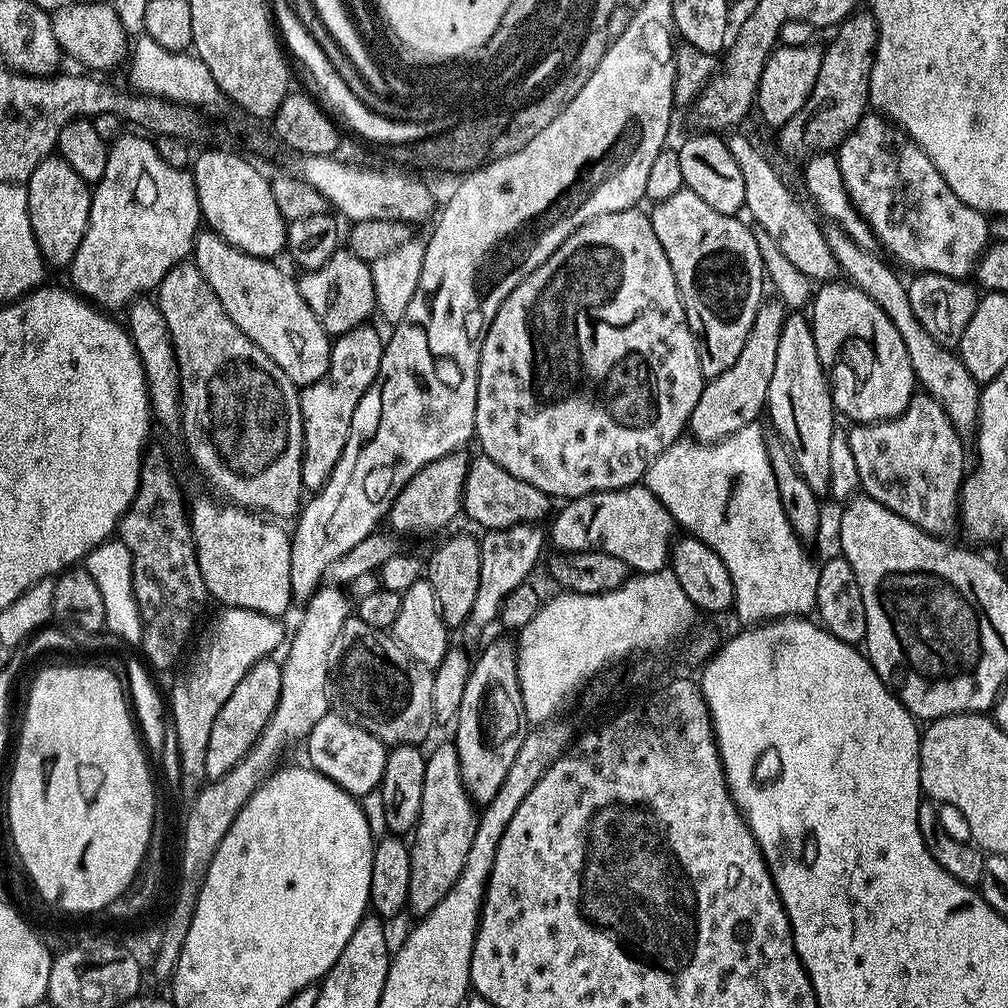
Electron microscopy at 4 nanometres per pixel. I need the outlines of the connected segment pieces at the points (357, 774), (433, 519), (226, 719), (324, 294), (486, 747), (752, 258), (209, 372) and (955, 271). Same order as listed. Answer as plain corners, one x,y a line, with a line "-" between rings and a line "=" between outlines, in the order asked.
329,714
323,716
310,730
306,737
308,744
307,763
330,778
335,784
352,796
362,798
368,792
375,792
380,787
380,779
386,766
388,748
380,740
359,723
347,720
349,717
=
457,450
430,462
394,498
392,509
386,517
386,524
396,532
436,532
450,520
458,517
462,512
462,499
464,497
464,483
470,463
467,451
=
272,658
259,660
246,674
246,678
238,682
234,694
226,698
226,706
218,710
218,718
214,718
214,730
210,730
210,742
206,745
206,777
209,781
222,778
226,770
235,766
252,749
270,714
274,714
274,706
282,690
282,667
274,661
=
338,250
318,270
304,272
299,277
300,293
305,302
314,310
318,322
329,334
349,332
367,325
376,312
376,295
372,265
358,258
349,250
=
492,640
481,650
480,657
473,659
454,723
454,743
468,796
477,806
489,804
494,794
498,794
498,786
506,782
506,774
510,774
510,766
530,728
522,702
522,686
518,682
513,641
=
682,187
680,192
672,194
665,201
657,203
651,209
650,215
654,234
658,234
658,242
662,242
662,250
666,250
666,258
674,270
688,325
702,345
700,368
708,378
722,374
722,370
734,366
734,358
742,354
742,346
746,342
746,334
750,334
754,314
758,314
760,305
765,299
766,275
762,254
759,253
756,241
756,232
752,228
748,229
740,218
727,216
706,206
706,202
698,198
698,194
694,194
686,187
=
183,262
174,265
170,272
162,278
158,287
158,294
160,294
160,296
158,295
158,303
166,318
166,326
170,330
170,338
174,346
174,354
180,367
180,432
182,437
184,436
185,442
188,443
188,456
192,459
193,466
208,479
209,486
213,488
211,491
213,493
221,492
221,494
216,494
223,497
229,505
267,514
272,518
295,517
302,507
300,496
302,497
304,492
304,483
302,482
304,435
302,434
298,386
293,380
286,378
286,370
282,370
282,366
278,366
278,362
274,362
274,358
270,358
270,354
266,354
266,350
262,350
257,344
250,342
250,338
246,338
246,334
242,334
242,330
238,330
238,326
234,326
230,314
226,314
226,310
222,310
222,302
218,302
214,290
210,290
206,278
202,278
202,274
196,269
195,263
=
865,114
853,132
840,143
838,159
849,198
871,228
873,237
884,243
885,250
897,265
905,264
908,268
916,268
917,273
936,273
955,280
964,280
975,273
980,255
990,243
989,217
966,206
966,202
946,186
946,178
938,174
934,162
930,162
903,128
883,115

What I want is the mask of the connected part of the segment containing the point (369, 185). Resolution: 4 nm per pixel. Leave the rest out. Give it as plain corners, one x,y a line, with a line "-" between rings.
335,155
300,156
294,172
300,179
305,180
310,186
314,186
314,190
318,190
318,194
325,196
329,205
345,221
347,221
346,219
348,222
392,219
394,222
418,226
431,214
432,196
422,181
394,172
375,172
372,168
343,164
342,161
336,159

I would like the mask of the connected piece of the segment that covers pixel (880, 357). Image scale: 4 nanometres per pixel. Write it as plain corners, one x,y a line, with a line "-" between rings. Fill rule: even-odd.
848,282
840,283
821,283
810,301
812,333
832,387
832,407
857,424
893,420
906,410
917,387
906,342
902,342
894,322
863,290

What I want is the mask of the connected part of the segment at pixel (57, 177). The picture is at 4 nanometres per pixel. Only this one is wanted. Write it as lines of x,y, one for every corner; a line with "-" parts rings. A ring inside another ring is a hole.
59,154
47,156
41,164
30,174
26,181
28,189
28,213
30,226
34,230
34,238
38,242
38,250
44,256
45,265
67,269
78,250
79,244
87,228
90,218
90,202
92,201
92,188
90,184
78,176
70,162
66,162

